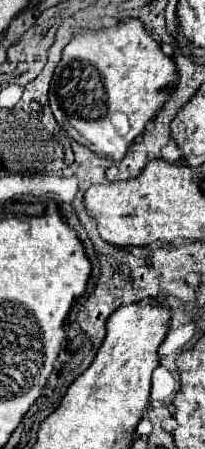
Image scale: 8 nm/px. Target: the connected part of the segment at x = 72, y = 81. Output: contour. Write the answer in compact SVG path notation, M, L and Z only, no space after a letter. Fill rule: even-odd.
M131 18L119 22L109 28L99 30L81 30L73 36L73 40L65 46L63 58L55 68L51 90L49 90L49 106L53 110L55 120L67 130L67 134L77 140L79 144L87 146L91 152L107 158L107 160L121 160L129 148L129 144L143 134L145 124L157 116L157 112L167 102L171 90L179 82L179 72L173 58L165 56L161 44L155 42L143 28L141 20ZM113 112L125 112L129 116L131 130L121 136L117 128L111 124Z

